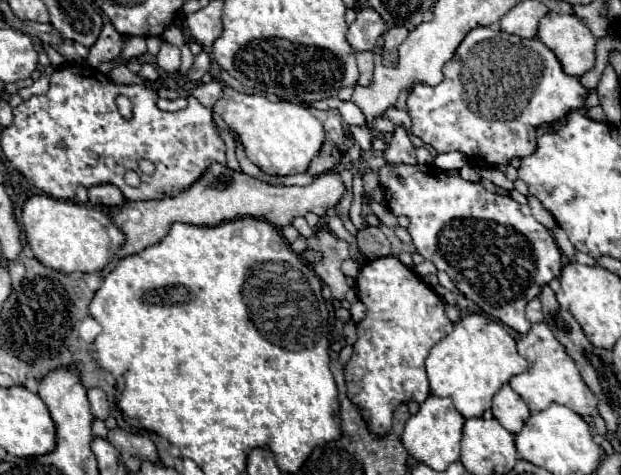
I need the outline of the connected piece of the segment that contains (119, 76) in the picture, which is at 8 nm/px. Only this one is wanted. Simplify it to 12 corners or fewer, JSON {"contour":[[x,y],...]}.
{"contour":[[125,64],[115,66],[109,78],[115,84],[143,84]]}

